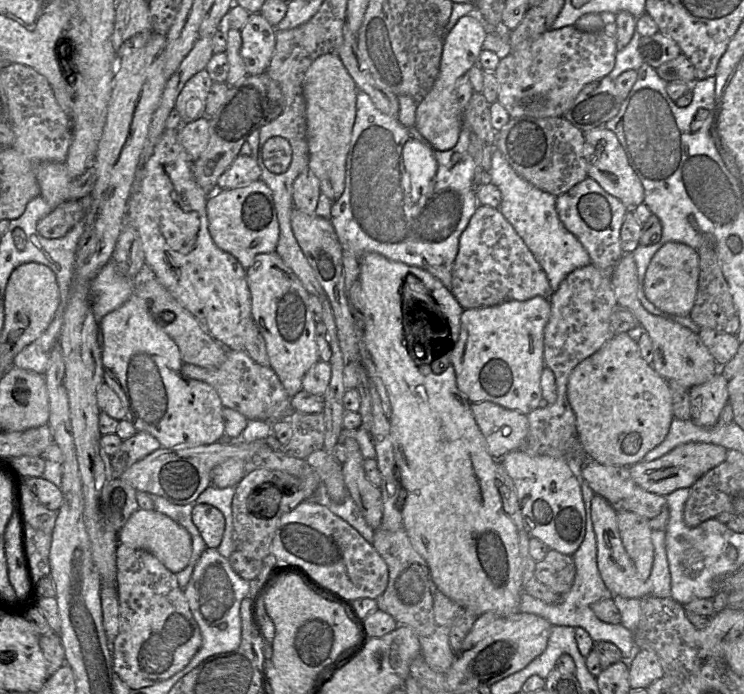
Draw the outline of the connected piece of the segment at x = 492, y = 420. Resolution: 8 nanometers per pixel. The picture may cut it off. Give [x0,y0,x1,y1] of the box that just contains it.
[471,401,528,458]

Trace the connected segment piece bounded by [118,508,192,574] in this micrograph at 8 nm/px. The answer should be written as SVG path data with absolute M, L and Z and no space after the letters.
M138 508L118 532L119 543L134 549L145 550L154 555L174 574L182 571L192 554L192 541L188 531L170 517L156 510Z

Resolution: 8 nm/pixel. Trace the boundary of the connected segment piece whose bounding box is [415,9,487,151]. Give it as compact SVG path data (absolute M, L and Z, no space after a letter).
M473 9L468 15L462 16L455 26L444 36L440 69L435 83L425 98L418 103L415 114L415 129L434 149L446 151L453 148L463 127L461 107L456 97L458 80L466 75L478 59L485 41L487 31L485 22L478 10Z

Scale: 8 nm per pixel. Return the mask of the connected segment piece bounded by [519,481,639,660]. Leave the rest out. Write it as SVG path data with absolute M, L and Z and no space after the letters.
M584 481L581 482L581 491L586 512L586 532L581 545L572 556L576 567L576 575L571 589L564 593L559 602L555 604L545 603L523 592L519 611L539 615L549 621L551 625L582 627L588 632L594 642L611 642L621 650L624 660L627 658L632 659L636 654L636 649L639 649L635 645L634 633L621 623L609 624L601 621L592 610L592 604L595 602L613 598L614 596L603 582L597 565L597 542L591 516L591 501L595 493Z

